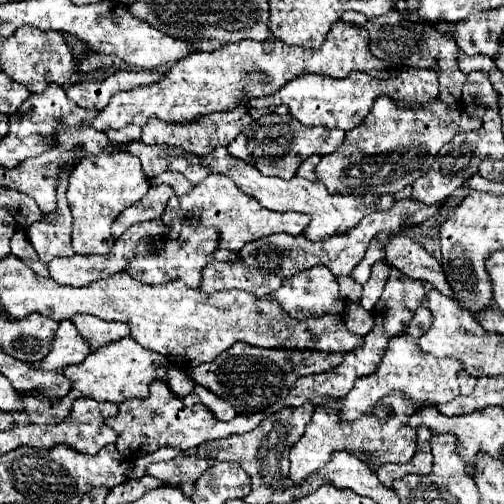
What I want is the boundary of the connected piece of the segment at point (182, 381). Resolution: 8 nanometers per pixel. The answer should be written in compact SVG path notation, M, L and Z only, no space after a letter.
M172 366L172 378L168 378L168 386L178 398L184 398L194 384L196 382L192 382L184 370L180 370L178 366Z

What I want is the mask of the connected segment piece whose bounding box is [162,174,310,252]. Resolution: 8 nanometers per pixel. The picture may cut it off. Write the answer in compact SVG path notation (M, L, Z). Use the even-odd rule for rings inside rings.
M210 174L206 180L194 186L190 194L174 196L166 206L162 222L168 224L172 238L176 238L185 225L220 228L220 248L238 252L244 244L268 238L272 234L284 232L290 236L300 236L308 226L310 216L298 212L276 214L270 210L262 210L262 206L254 198L240 194L240 190L236 190L236 184L230 178L224 178L222 174Z

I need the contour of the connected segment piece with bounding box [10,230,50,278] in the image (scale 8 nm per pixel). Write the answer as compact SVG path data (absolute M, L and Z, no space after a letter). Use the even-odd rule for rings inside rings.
M16 230L10 240L11 253L22 260L26 260L26 264L36 272L39 276L50 276L48 274L48 267L44 266L38 258L36 258L36 252L30 244L27 235L20 230Z

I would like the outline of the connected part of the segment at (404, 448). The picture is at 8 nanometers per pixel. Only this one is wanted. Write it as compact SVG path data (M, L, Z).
M390 394L390 396L382 398L378 402L378 406L390 408L388 420L360 418L356 422L342 422L342 420L338 420L340 406L336 400L328 402L326 408L318 408L314 412L312 420L308 422L304 436L290 450L290 478L296 480L296 484L304 482L308 478L308 474L312 474L320 466L324 466L324 462L328 462L332 450L346 450L346 452L354 454L356 458L368 462L374 470L386 462L396 462L396 464L410 462L417 450L417 438L416 428L408 426L408 418L422 406L428 406L428 402L412 404L402 394Z

